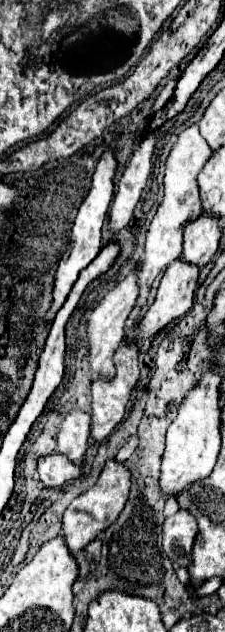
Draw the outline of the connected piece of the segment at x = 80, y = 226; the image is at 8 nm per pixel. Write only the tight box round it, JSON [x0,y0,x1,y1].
[46,149,118,321]

